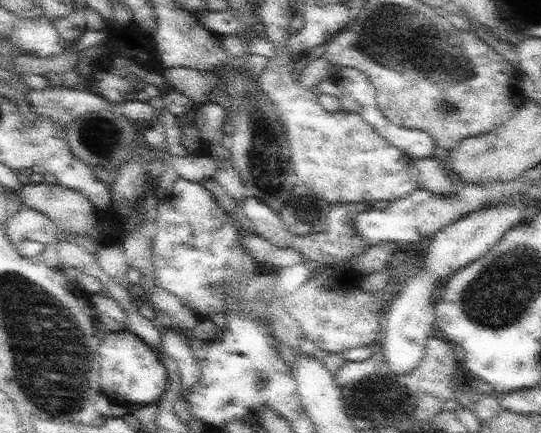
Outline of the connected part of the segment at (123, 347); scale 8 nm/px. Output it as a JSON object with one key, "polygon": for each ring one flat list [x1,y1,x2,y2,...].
{"polygon":[[123,328,118,332,106,331,99,346,99,369,101,393,106,395,112,405,129,408,136,403,148,404,162,397,169,379,167,369,153,346,141,340,135,333]]}

